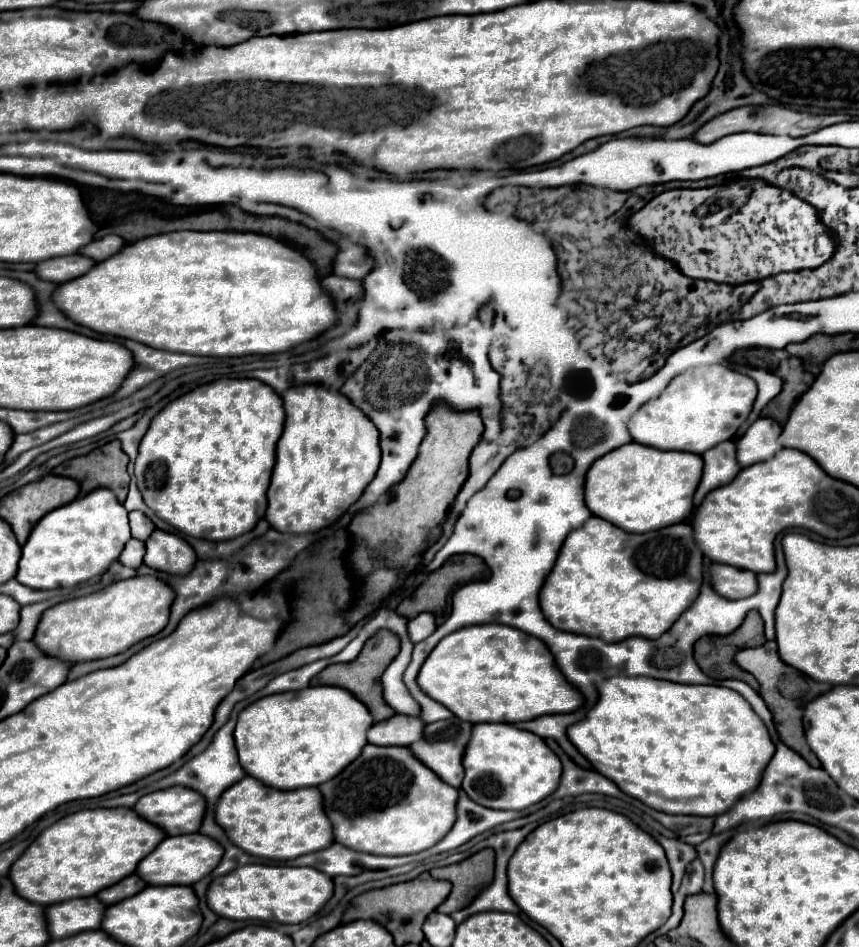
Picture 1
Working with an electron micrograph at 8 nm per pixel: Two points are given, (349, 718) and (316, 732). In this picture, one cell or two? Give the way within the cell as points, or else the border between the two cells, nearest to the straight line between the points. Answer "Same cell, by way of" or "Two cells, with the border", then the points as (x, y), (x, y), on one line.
Same cell, by way of (328, 747)

